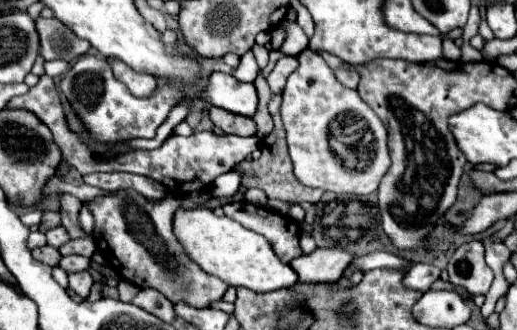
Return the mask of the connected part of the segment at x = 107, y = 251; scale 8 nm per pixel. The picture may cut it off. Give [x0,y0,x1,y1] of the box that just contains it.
[88,187,228,309]

